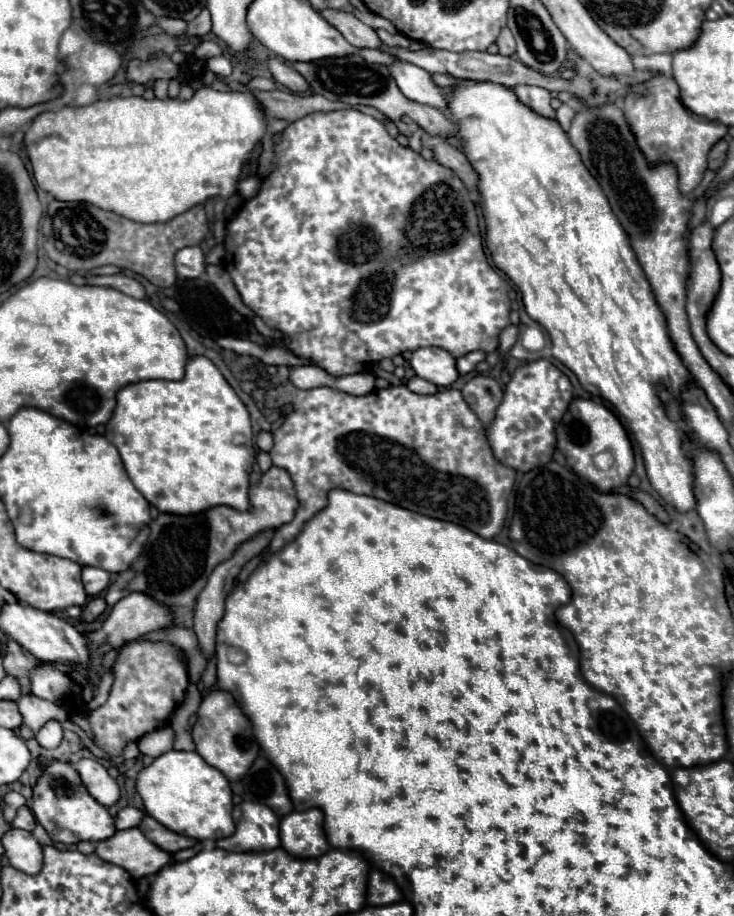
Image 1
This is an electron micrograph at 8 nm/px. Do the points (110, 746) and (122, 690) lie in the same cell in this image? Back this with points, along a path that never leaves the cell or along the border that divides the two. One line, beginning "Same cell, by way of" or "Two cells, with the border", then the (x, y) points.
Same cell, by way of (121, 721), (114, 708)

